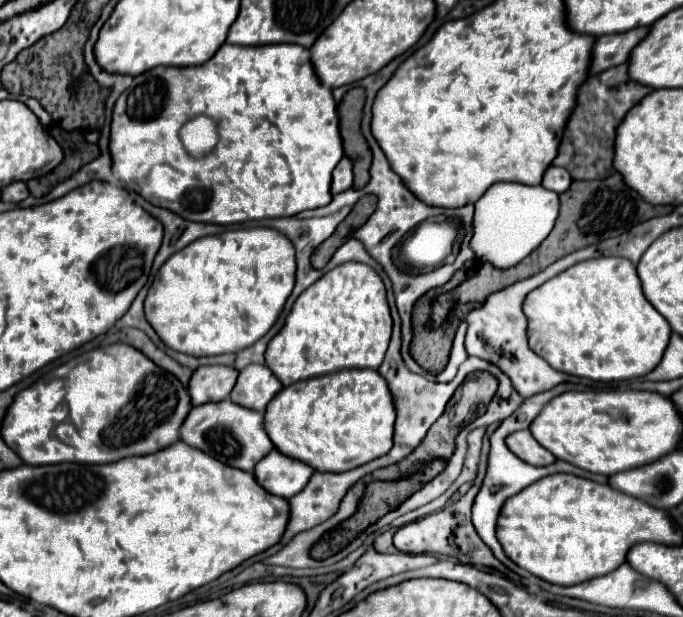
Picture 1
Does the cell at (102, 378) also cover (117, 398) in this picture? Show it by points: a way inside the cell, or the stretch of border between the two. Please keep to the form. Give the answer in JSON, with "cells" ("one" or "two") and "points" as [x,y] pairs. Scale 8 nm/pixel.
{"cells":"one","points":[[107,390]]}

